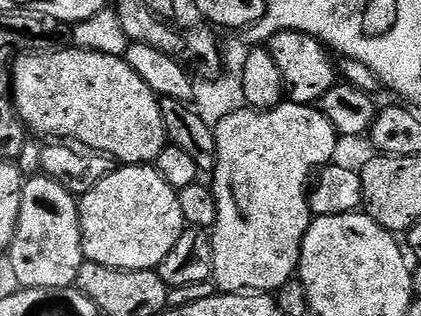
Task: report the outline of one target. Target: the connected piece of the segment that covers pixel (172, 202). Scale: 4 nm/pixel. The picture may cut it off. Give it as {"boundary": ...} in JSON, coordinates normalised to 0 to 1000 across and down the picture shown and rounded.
{"boundary":[[[285,522],[230,595],[185,630],[188,718],[197,763],[197,810],[209,829],[249,835],[280,854],[368,854],[401,810],[411,772],[430,759],[439,725],[425,604],[413,601],[366,522]]]}

